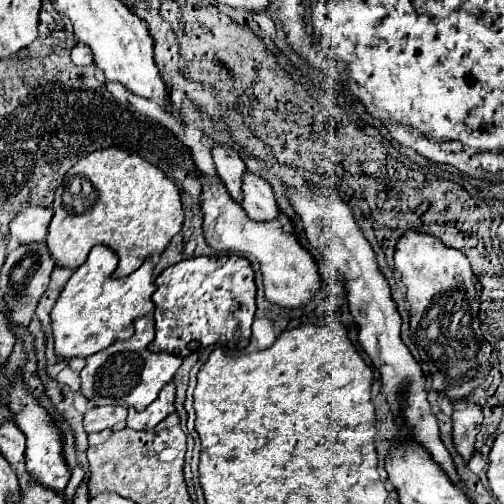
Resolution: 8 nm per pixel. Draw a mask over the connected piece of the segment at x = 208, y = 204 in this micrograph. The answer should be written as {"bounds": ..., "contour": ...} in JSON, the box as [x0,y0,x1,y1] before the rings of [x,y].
{"bounds":[199,171,319,307],"contour":[[[199,171],[201,179],[201,213],[203,213],[203,233],[205,241],[217,253],[237,253],[237,255],[253,255],[263,273],[265,297],[281,307],[301,307],[307,305],[317,289],[319,289],[319,271],[313,255],[301,247],[295,235],[285,233],[279,221],[253,221],[247,213],[233,201],[219,179],[207,179],[205,173]]]}

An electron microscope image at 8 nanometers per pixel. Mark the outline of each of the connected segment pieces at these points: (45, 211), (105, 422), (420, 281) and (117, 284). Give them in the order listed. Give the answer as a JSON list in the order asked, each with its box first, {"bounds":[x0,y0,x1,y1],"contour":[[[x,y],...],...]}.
[{"bounds":[9,203,53,249],"contour":[[[23,203],[19,207],[19,213],[15,215],[15,219],[9,223],[9,229],[11,229],[9,247],[13,249],[13,247],[23,245],[23,243],[43,241],[47,235],[47,227],[49,227],[51,217],[53,217],[51,207]]]},{"bounds":[85,405,127,433],"contour":[[[105,405],[105,407],[93,407],[85,413],[85,431],[95,433],[103,431],[107,427],[117,425],[119,421],[127,419],[127,407],[125,405]]]},{"bounds":[395,231,491,461],"contour":[[[407,231],[401,235],[395,247],[395,271],[403,285],[407,287],[405,299],[409,303],[409,337],[413,335],[413,343],[419,349],[419,355],[423,357],[423,363],[433,373],[433,389],[439,393],[445,393],[453,401],[453,443],[461,457],[469,461],[469,457],[475,451],[475,437],[483,423],[483,409],[475,401],[467,401],[469,397],[487,377],[489,371],[489,359],[491,359],[491,345],[481,335],[481,323],[479,323],[479,295],[481,295],[481,283],[471,271],[469,259],[447,245],[443,245],[437,237],[427,235],[423,231]]]},{"bounds":[51,245,153,359],"contour":[[[95,245],[87,261],[77,267],[63,293],[59,295],[51,311],[57,355],[65,359],[89,357],[109,347],[115,339],[127,339],[133,333],[133,321],[153,309],[153,261],[147,259],[135,273],[127,277],[113,277],[113,271],[117,267],[117,257],[113,255],[115,253],[109,247]]]}]

